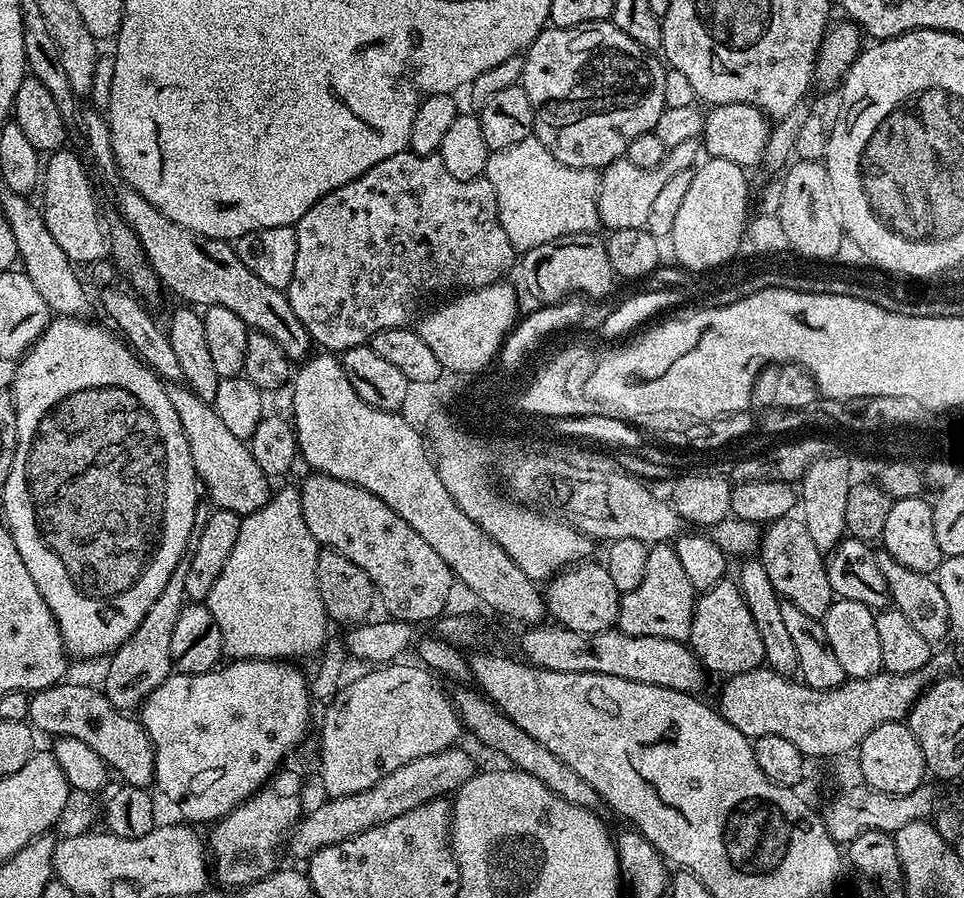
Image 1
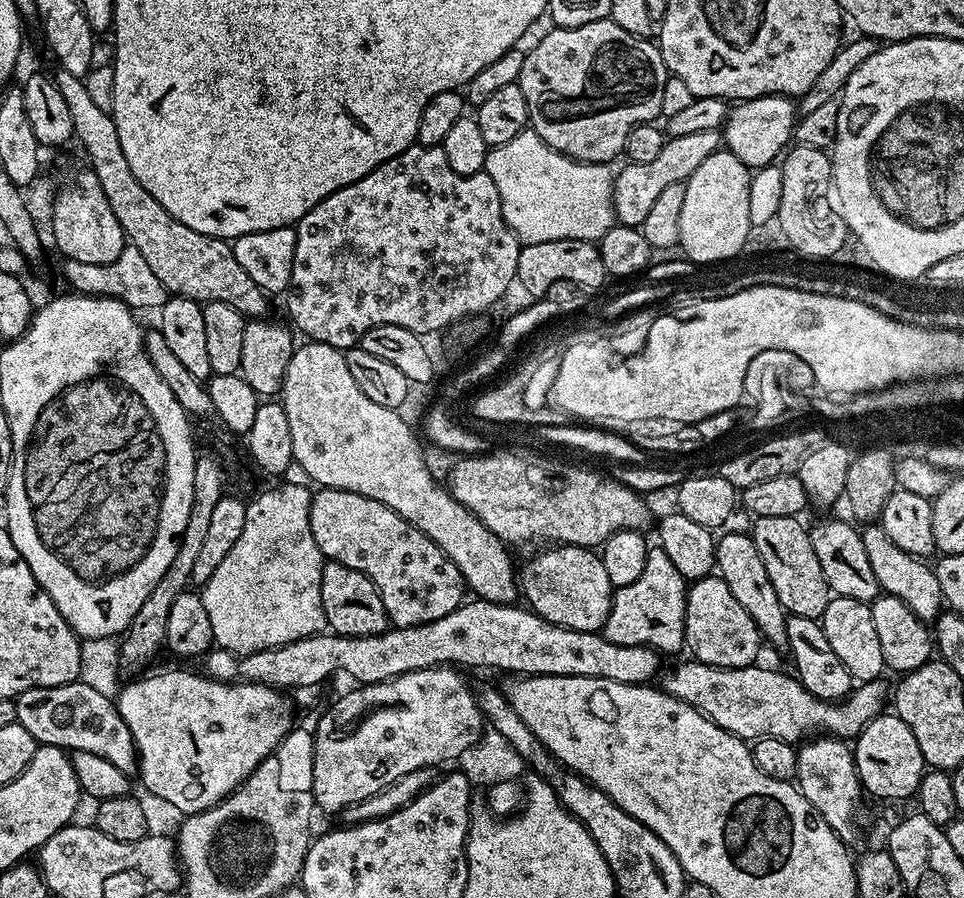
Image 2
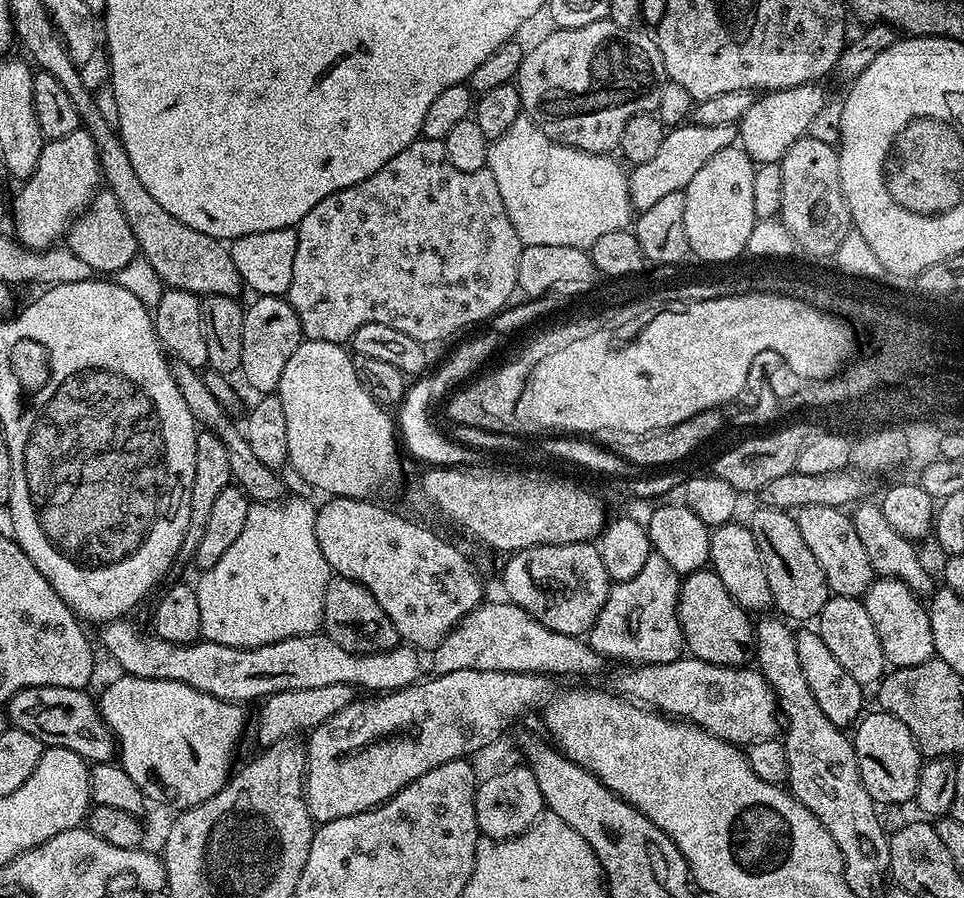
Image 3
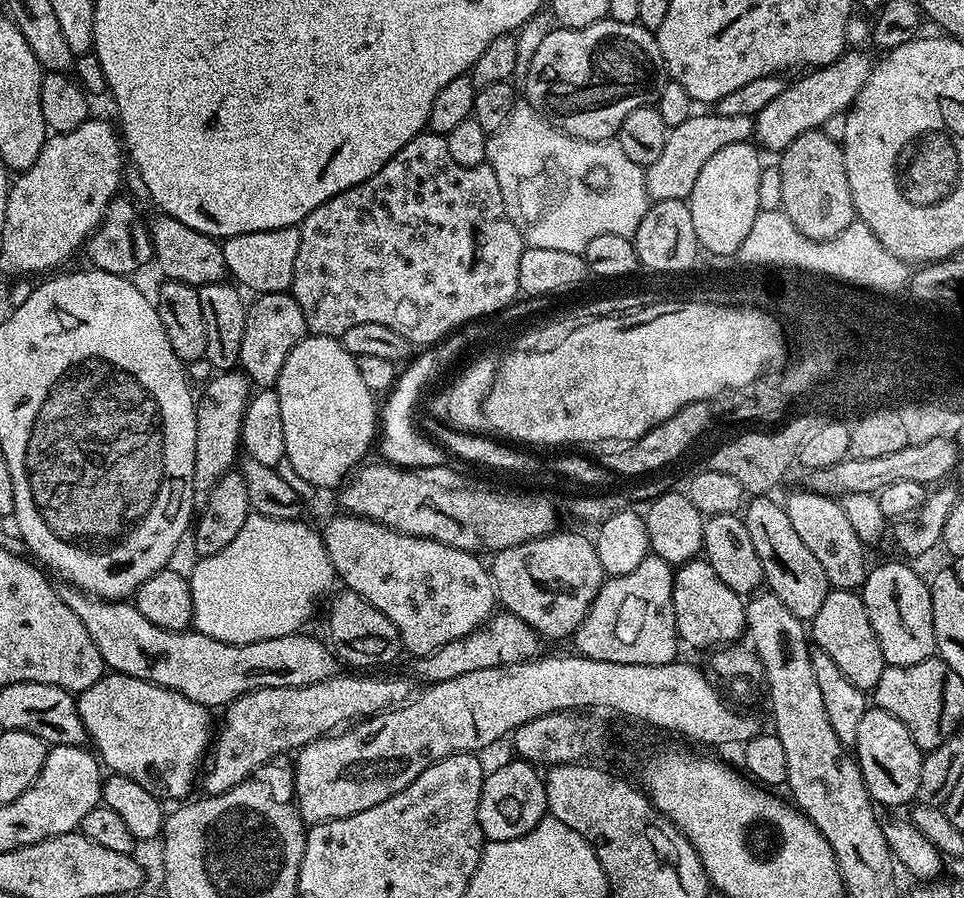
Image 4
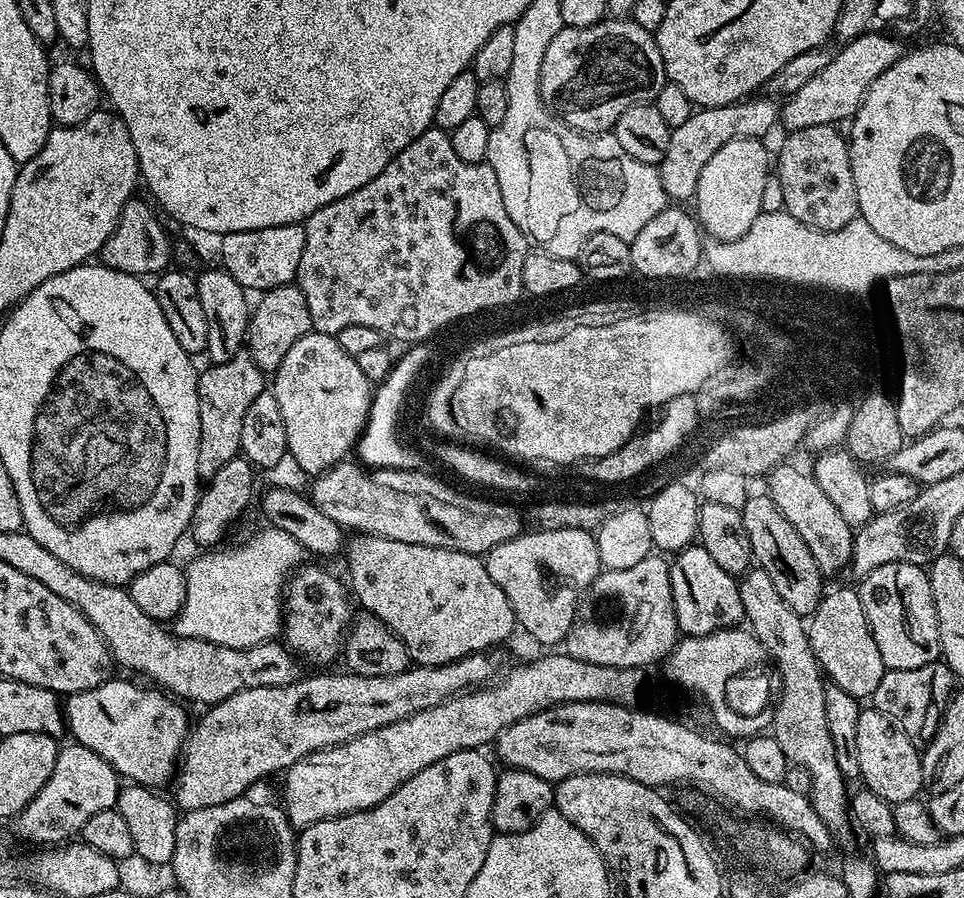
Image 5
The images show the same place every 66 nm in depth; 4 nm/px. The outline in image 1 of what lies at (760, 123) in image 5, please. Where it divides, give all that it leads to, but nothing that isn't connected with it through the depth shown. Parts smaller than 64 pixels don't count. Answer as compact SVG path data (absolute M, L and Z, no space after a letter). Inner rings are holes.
M696 140L681 142L680 145L667 149L663 162L653 168L634 166L634 162L626 158L607 164L599 173L600 189L596 195L601 225L608 230L634 230L644 227L646 218L650 218L654 201L657 200L658 193L662 191L662 185L670 178L674 178L674 174L687 172L697 163L696 148L698 152Z

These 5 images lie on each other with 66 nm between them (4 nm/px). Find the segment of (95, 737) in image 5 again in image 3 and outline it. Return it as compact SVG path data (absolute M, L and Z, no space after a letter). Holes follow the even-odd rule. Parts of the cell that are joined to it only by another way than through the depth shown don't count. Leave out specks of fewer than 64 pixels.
M127 674L117 675L117 680L112 680L104 688L104 693L98 696L98 707L100 709L100 717L106 722L106 726L112 731L112 737L116 739L116 747L118 749L118 763L120 767L126 770L126 774L130 774L130 778L134 778L134 783L138 785L138 790L144 792L145 797L149 801L157 800L160 804L169 804L173 810L183 810L198 806L199 803L206 802L208 798L214 797L224 785L228 783L232 768L232 751L236 748L236 739L240 736L240 731L244 728L244 712L239 703L230 700L219 700L210 694L206 694L202 690L194 690L194 686L186 686L186 682L174 682L173 680L147 680L146 678L138 678L137 676L129 676Z

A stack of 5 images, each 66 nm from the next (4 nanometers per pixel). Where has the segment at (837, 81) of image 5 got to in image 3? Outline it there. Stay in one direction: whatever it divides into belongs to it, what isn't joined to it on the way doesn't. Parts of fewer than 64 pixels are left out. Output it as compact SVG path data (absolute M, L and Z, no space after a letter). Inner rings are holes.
M819 83L790 86L777 92L757 95L754 106L742 114L738 125L738 144L756 164L779 164L780 160L809 131L816 115L824 108L824 92Z

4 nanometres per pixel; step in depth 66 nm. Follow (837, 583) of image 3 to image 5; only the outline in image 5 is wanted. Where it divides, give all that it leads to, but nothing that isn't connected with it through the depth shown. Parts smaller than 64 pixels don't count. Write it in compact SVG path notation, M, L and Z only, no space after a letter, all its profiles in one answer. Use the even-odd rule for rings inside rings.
M788 462L779 464L768 473L766 495L774 498L778 510L782 510L782 515L786 517L786 522L798 530L802 542L806 542L810 549L810 554L814 554L814 562L818 562L821 573L840 572L843 568L845 571L852 559L853 525L848 524L846 518L842 518L838 506L826 498L826 490L818 486L815 476L807 471L799 472L790 465Z

